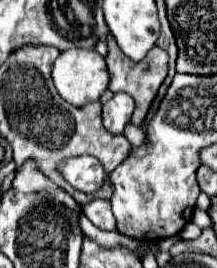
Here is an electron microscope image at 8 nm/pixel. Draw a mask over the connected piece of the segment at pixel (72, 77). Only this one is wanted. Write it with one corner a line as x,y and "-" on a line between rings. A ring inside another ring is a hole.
69,49
55,59
53,81
67,103
85,107
101,99
109,87
109,73
105,59
95,49

